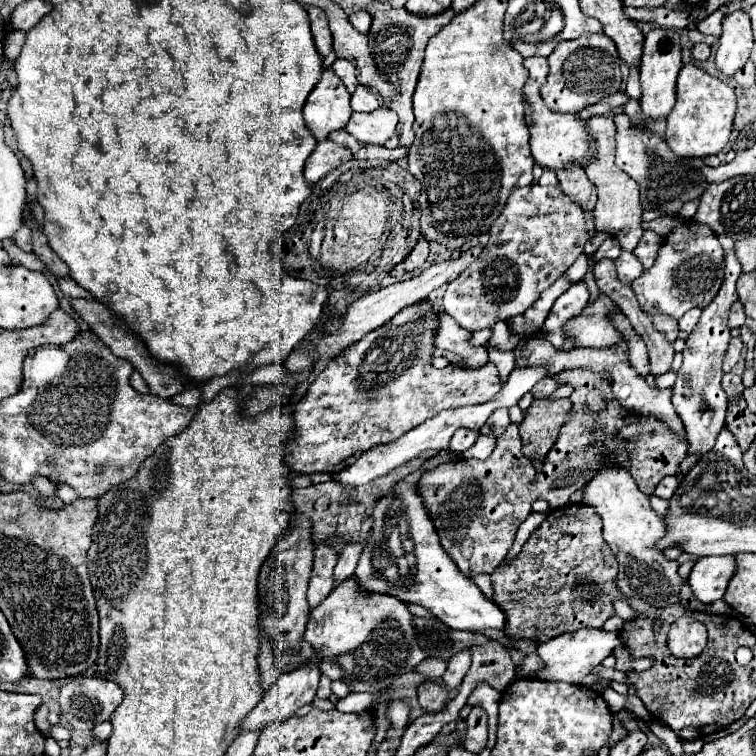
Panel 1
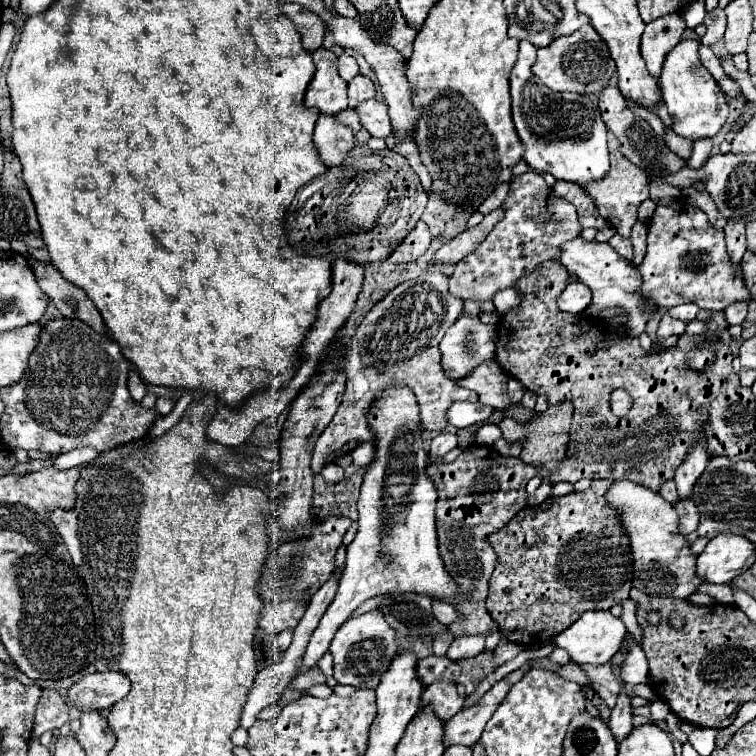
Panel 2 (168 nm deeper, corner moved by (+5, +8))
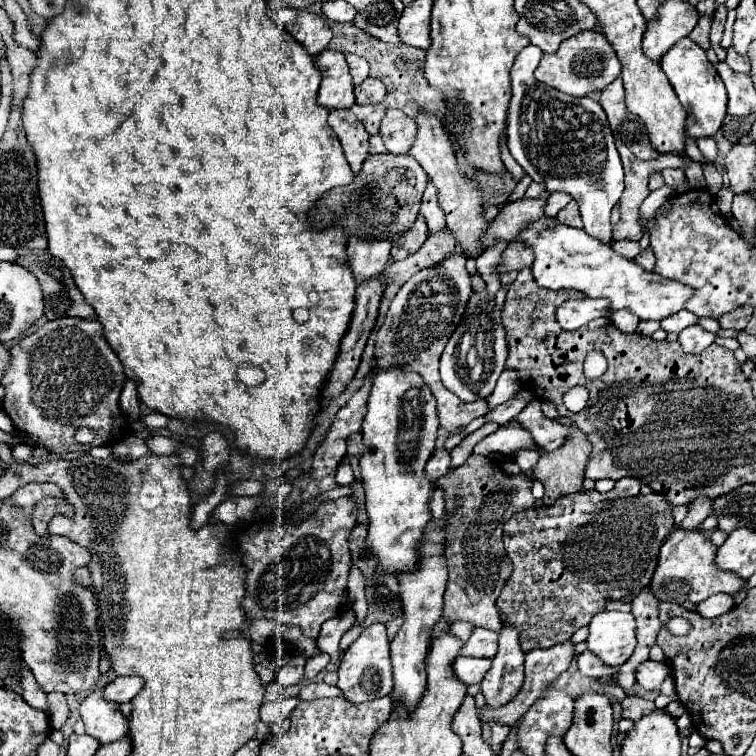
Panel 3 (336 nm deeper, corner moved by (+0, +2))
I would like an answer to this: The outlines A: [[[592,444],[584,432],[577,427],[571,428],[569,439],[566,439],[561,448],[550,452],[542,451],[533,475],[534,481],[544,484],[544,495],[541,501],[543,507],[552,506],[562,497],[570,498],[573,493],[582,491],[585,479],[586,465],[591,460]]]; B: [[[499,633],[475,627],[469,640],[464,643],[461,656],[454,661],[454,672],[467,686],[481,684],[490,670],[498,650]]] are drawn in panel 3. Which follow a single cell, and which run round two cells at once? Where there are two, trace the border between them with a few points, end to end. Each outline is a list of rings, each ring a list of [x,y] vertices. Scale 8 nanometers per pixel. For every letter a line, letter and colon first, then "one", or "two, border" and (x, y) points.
A: one
B: two, border (461, 656), (487, 657), (492, 659)

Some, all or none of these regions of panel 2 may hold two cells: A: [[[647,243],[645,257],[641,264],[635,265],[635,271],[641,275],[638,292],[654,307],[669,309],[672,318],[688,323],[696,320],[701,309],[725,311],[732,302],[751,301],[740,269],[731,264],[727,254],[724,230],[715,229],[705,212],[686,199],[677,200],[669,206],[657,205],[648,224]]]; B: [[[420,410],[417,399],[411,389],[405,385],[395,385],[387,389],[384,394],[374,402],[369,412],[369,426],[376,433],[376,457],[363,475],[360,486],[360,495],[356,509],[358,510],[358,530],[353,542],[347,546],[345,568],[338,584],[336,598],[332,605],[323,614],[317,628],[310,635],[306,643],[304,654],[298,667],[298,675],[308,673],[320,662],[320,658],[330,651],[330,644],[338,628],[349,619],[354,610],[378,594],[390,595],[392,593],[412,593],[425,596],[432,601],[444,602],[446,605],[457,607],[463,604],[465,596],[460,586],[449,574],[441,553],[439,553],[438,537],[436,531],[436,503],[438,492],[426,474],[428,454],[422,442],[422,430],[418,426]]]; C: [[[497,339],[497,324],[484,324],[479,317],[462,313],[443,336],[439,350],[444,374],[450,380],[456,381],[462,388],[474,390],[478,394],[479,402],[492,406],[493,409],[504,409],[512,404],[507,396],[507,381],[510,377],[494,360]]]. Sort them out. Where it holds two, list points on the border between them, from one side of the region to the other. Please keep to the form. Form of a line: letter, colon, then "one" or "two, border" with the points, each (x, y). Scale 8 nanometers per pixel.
A: two, border (701, 308), (696, 303), (685, 302), (674, 305), (669, 309)
B: one
C: two, border (493, 359), (489, 358), (479, 362), (467, 373), (455, 380)

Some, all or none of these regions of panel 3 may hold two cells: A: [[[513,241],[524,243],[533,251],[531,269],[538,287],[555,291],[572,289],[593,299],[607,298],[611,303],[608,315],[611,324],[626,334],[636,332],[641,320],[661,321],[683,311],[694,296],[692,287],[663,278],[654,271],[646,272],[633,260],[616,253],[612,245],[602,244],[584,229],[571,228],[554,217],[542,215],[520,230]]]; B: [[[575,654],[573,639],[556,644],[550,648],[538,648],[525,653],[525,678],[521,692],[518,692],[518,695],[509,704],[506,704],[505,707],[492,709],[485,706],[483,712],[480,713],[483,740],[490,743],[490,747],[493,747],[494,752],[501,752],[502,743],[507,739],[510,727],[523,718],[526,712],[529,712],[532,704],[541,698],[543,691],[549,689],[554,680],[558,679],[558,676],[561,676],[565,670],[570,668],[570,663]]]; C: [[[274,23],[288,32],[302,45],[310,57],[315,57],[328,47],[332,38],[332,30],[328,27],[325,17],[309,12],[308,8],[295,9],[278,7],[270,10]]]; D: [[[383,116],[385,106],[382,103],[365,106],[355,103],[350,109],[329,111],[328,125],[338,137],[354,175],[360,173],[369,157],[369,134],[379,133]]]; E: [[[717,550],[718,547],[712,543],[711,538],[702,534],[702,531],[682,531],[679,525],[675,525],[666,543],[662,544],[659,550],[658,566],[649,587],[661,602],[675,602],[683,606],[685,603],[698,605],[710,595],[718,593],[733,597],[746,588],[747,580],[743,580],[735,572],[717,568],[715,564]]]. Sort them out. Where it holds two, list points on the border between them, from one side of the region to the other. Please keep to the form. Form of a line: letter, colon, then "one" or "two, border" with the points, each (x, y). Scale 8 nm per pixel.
A: two, border (610, 314), (616, 309), (623, 308), (636, 314), (641, 319)
B: two, border (482, 722), (486, 720), (498, 721), (509, 727)
C: one
D: two, border (348, 109), (363, 125), (368, 134)
E: one

